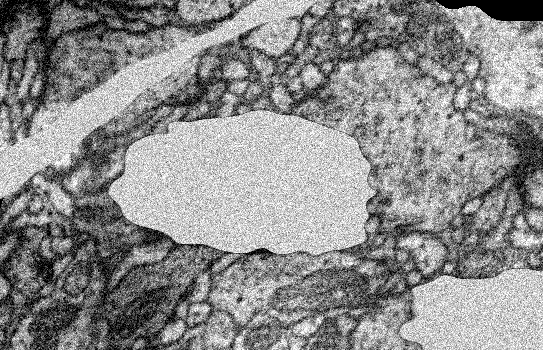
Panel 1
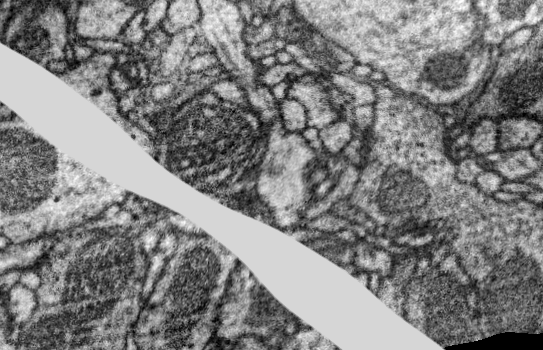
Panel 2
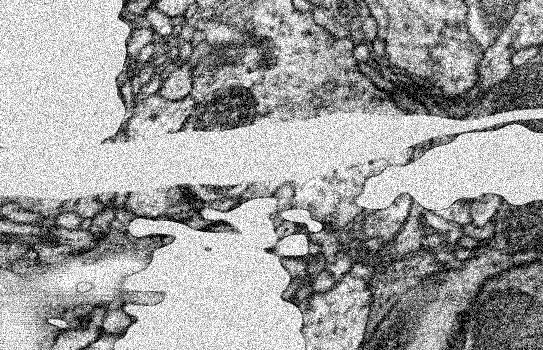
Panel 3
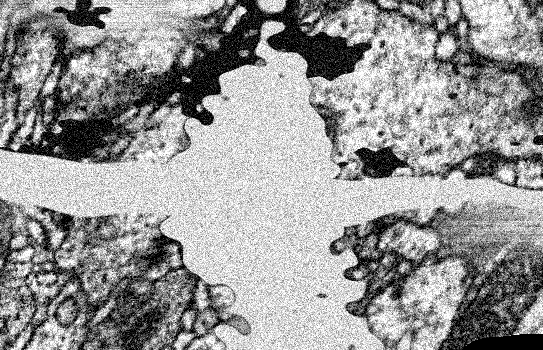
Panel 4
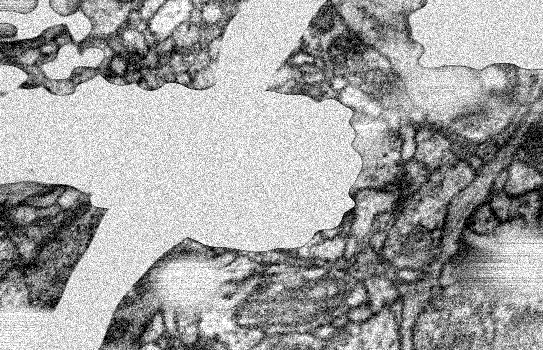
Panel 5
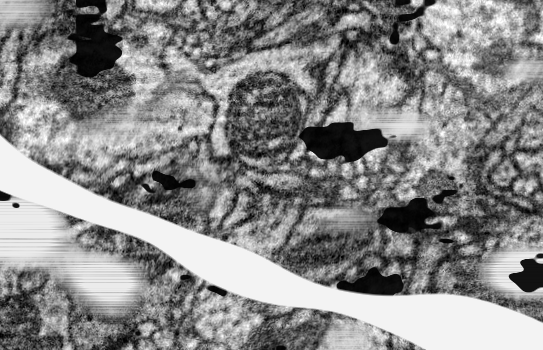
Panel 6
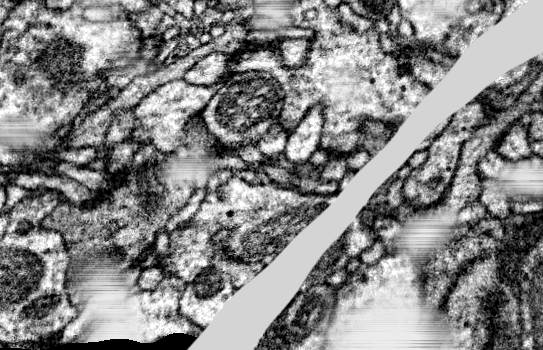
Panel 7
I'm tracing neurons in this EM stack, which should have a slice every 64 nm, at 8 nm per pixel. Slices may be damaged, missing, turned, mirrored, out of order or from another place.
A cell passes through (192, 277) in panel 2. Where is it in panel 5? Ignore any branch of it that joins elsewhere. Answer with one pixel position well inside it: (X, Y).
(217, 310)

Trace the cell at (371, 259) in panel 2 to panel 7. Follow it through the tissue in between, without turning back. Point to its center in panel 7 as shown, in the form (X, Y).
(389, 230)

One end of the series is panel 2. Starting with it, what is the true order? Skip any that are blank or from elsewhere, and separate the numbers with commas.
2, 6, 5, 7, 3, 1, 4

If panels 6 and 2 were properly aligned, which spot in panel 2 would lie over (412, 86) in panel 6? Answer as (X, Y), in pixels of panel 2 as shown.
(364, 96)

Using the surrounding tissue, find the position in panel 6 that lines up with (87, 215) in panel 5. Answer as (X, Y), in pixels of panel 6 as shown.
(141, 200)

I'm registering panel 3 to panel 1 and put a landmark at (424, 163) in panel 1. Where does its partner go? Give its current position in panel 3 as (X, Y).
(322, 107)

